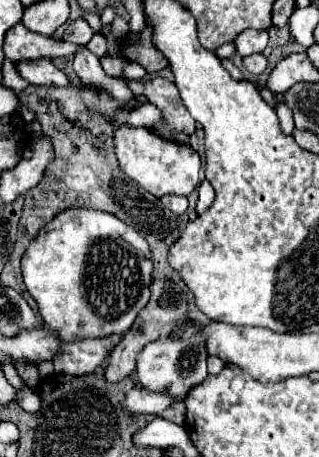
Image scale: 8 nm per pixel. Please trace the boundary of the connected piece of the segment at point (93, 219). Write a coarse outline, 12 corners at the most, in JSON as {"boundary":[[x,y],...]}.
{"boundary":[[65,208],[21,258],[65,344],[129,330],[151,250],[117,216]]}

